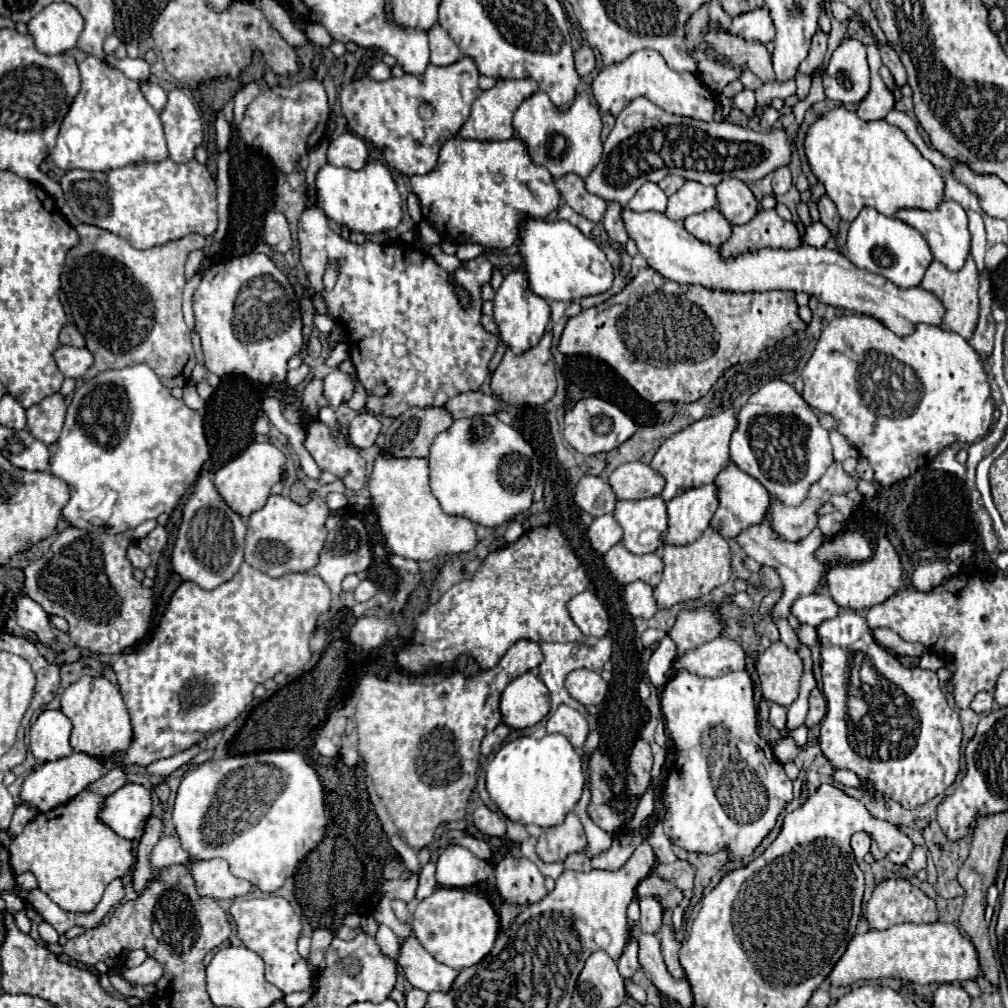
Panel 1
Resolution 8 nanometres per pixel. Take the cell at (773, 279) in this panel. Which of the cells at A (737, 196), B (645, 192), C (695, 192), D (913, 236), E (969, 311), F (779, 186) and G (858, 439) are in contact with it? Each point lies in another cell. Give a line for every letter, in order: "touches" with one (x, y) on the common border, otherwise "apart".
A: apart
B: touches (643, 212)
C: touches (671, 218)
D: touches (877, 273)
E: touches (939, 300)
F: apart
G: touches (894, 332)

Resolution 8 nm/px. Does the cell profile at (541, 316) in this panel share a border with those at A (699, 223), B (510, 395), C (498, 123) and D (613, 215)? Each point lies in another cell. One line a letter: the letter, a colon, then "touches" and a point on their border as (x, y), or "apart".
A: apart
B: touches (528, 348)
C: apart
D: apart

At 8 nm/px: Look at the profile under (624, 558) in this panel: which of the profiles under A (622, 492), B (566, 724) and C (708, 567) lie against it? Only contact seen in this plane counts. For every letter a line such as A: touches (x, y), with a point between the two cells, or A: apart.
A: apart
B: apart
C: touches (663, 570)

